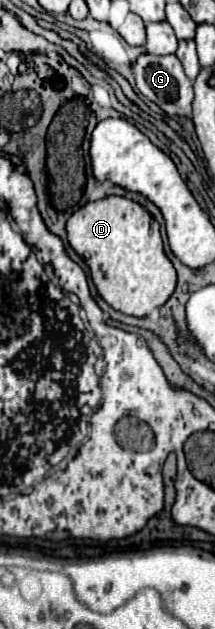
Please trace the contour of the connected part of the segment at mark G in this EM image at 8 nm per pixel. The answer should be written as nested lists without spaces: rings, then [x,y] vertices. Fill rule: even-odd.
[[[140,55],[138,61],[134,63],[134,77],[136,77],[136,85],[140,89],[140,93],[154,101],[168,117],[190,117],[192,115],[192,99],[194,99],[194,91],[192,91],[192,81],[184,75],[182,63],[178,61],[176,55],[166,55],[166,57],[158,57],[158,55]]]

